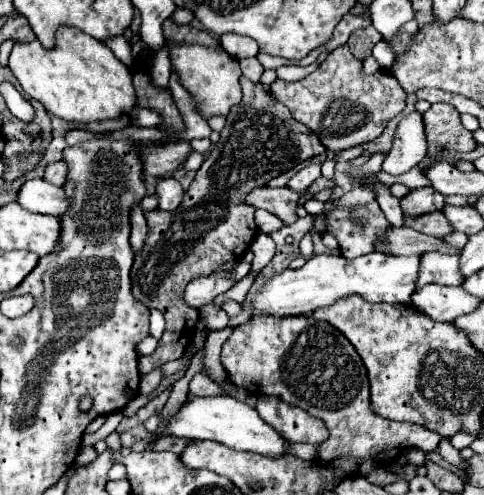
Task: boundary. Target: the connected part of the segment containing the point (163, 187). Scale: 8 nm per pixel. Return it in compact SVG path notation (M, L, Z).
M166 177L166 179L158 181L156 197L158 197L158 207L160 209L174 211L184 197L184 189L180 187L180 183L174 177Z

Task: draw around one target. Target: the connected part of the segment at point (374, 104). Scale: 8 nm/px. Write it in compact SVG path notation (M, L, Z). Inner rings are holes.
M348 45L334 49L328 59L322 61L320 69L308 77L294 83L278 79L270 85L270 91L270 95L286 105L298 123L312 129L320 143L332 153L374 141L382 135L388 121L406 105L406 91L400 87L398 79L386 69L366 75L362 71L362 61L348 51Z

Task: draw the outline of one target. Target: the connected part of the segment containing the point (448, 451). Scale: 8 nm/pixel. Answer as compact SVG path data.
M442 439L442 441L440 441L438 451L440 451L440 455L442 455L448 463L456 465L456 467L466 475L466 471L464 471L464 459L460 457L460 451L458 451L458 449L454 449L454 447L450 445L450 441L448 441L448 439Z

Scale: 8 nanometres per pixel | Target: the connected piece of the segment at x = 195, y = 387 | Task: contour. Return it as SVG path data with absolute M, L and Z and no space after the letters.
M196 373L190 381L190 395L194 397L218 397L224 395L224 391L212 383L204 373Z

